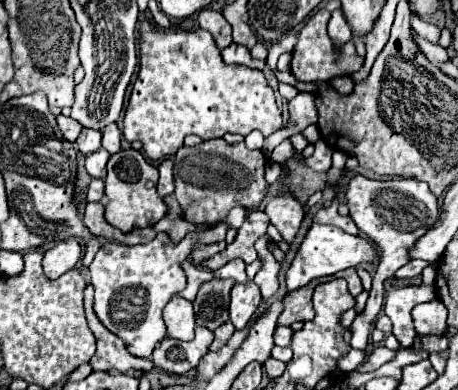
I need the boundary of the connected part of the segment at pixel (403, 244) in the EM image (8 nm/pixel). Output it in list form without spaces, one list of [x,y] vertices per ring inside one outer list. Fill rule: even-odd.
[[[360,173],[352,175],[348,183],[344,185],[344,201],[350,207],[350,217],[358,225],[358,229],[374,241],[378,249],[378,269],[372,277],[372,289],[366,303],[366,309],[354,319],[352,323],[352,349],[364,351],[370,337],[370,327],[376,321],[378,313],[382,311],[382,285],[388,277],[394,275],[402,265],[408,263],[408,251],[410,247],[436,223],[440,211],[438,201],[430,187],[426,183],[420,183],[416,179],[388,179],[388,181],[376,181],[368,179]]]

